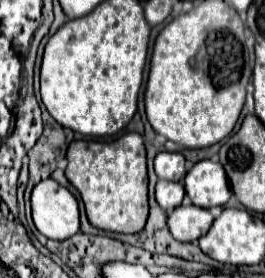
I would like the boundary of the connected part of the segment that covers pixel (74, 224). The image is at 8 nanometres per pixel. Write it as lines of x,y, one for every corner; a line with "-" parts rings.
53,178
33,188
31,210
37,230
51,240
67,240
79,232
77,198

